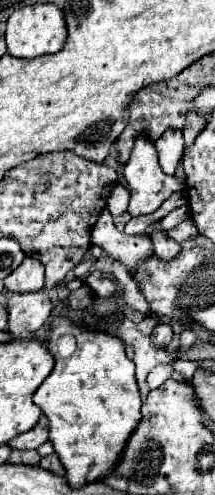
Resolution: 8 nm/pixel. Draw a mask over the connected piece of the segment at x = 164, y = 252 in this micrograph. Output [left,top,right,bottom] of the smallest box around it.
[148,229,180,259]

